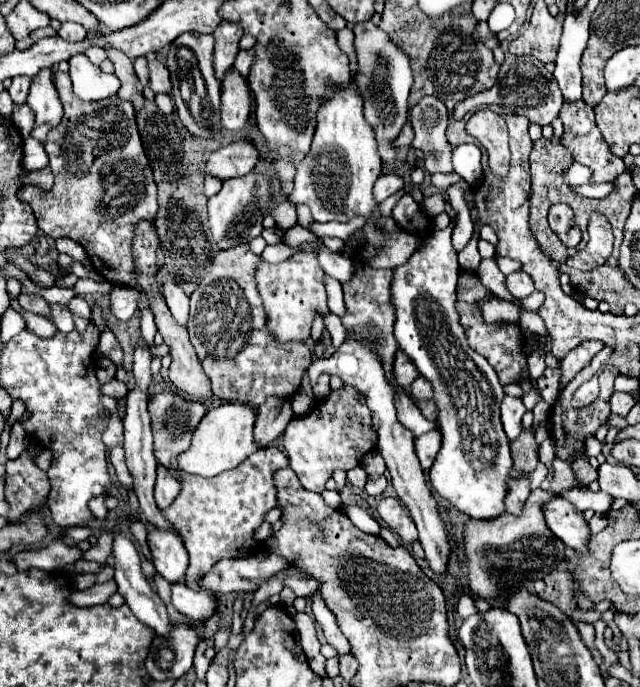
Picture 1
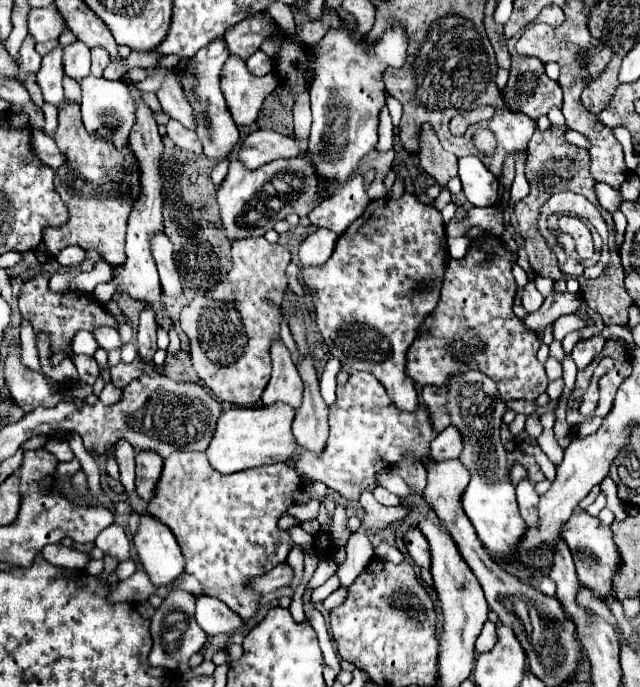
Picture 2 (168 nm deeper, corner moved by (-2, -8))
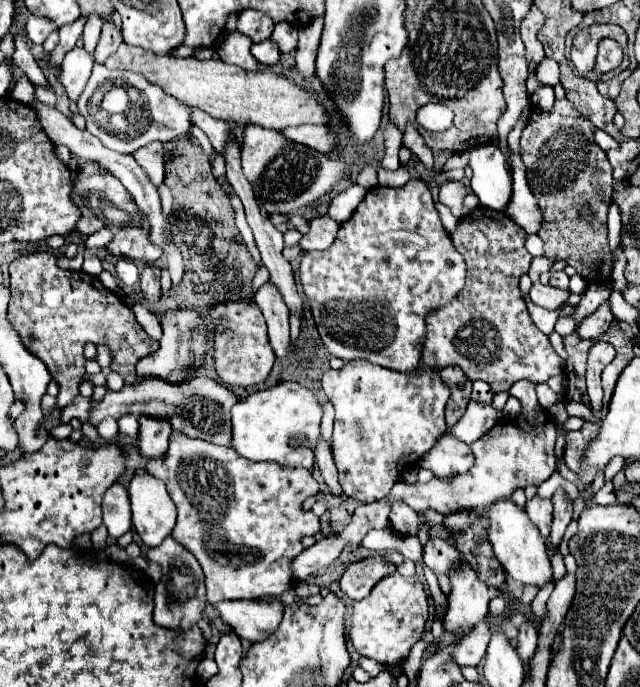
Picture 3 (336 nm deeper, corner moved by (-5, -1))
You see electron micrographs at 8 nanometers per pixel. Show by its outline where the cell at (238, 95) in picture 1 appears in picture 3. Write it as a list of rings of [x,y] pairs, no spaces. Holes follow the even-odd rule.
[[[231,31],[231,33],[223,33],[221,35],[223,43],[219,43],[217,47],[217,55],[221,61],[231,63],[231,65],[239,65],[241,69],[247,71],[257,71],[259,63],[253,59],[251,55],[251,39],[247,39],[247,35],[239,33],[239,31]]]

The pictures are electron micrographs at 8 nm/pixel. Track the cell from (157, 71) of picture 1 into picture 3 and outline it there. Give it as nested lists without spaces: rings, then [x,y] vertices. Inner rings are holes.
[[[193,109],[193,123],[205,131],[211,145],[223,155],[223,147],[227,147],[227,143],[233,139],[229,123],[221,121],[221,119],[213,119],[211,115],[207,115],[199,109]]]

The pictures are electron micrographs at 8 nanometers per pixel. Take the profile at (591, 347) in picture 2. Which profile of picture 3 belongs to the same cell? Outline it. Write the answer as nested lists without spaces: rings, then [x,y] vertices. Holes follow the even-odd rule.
[[[605,301],[597,311],[593,311],[591,315],[587,315],[581,325],[577,327],[577,333],[583,337],[583,339],[595,339],[599,335],[603,335],[609,325],[613,321],[613,313],[609,309],[609,301]]]

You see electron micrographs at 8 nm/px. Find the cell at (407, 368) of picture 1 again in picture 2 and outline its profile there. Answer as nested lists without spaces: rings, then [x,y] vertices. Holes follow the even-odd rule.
[[[488,234],[474,240],[468,248],[468,254],[462,260],[448,262],[440,302],[436,310],[426,318],[418,338],[412,342],[406,356],[406,374],[408,378],[412,378],[412,382],[420,386],[426,386],[426,384],[444,386],[452,374],[474,368],[488,374],[492,380],[496,380],[498,392],[504,400],[516,400],[516,398],[536,400],[542,392],[546,392],[548,378],[546,378],[544,366],[536,358],[540,340],[512,312],[512,302],[516,294],[516,284],[512,278],[514,262],[516,262],[516,254],[508,252],[500,240],[494,240]]]

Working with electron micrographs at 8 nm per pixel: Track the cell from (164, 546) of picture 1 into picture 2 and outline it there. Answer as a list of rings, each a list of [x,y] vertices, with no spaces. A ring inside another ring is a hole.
[[[142,516],[134,546],[152,584],[168,586],[184,572],[184,556],[174,534],[152,516]]]

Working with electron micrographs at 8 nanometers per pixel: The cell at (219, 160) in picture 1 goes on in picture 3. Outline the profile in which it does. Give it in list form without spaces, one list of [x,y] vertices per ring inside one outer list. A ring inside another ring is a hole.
[[[299,125],[299,127],[289,127],[281,133],[287,139],[307,145],[319,153],[325,153],[325,155],[337,147],[335,133],[331,133],[331,129],[327,129],[325,125]]]

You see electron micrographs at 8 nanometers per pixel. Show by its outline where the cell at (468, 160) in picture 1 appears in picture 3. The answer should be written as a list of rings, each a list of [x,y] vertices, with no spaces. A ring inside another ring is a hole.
[[[483,143],[479,147],[473,147],[469,151],[469,167],[473,169],[471,189],[479,197],[479,203],[493,211],[505,211],[507,203],[511,201],[513,179],[509,175],[509,167],[507,167],[507,159],[505,159],[503,151],[495,143]]]

